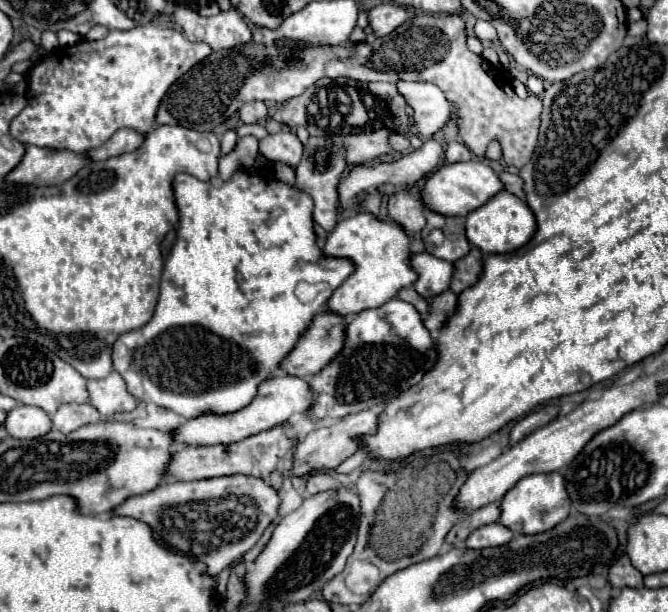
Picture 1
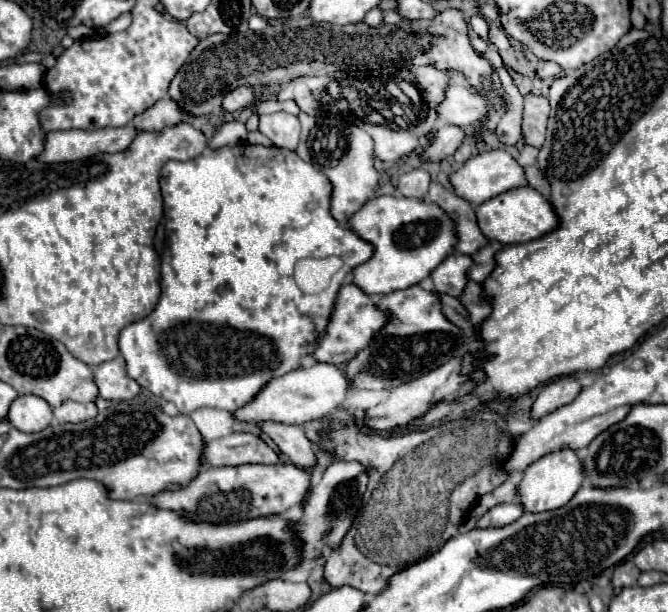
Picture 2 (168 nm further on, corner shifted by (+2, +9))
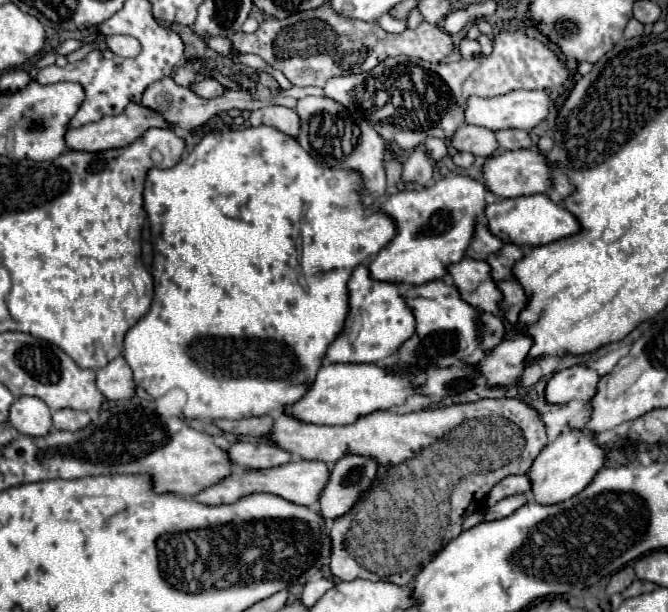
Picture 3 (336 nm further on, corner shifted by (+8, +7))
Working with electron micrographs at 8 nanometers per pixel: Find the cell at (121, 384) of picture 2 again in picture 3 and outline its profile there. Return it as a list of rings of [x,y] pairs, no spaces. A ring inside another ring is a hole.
[[[117,356],[105,368],[97,370],[97,388],[103,392],[107,400],[123,400],[135,396],[133,372],[123,356]],[[131,382],[131,392],[129,392]]]

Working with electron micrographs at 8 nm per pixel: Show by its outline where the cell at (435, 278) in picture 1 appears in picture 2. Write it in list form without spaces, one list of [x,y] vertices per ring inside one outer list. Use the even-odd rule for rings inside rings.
[[[449,254],[433,272],[431,280],[435,284],[435,290],[445,292],[449,296],[459,296],[463,292],[463,286],[467,282],[467,268],[471,266],[471,256],[465,254]]]

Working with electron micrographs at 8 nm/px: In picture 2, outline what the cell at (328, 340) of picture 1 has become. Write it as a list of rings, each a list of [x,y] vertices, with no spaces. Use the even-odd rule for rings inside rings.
[[[345,284],[341,286],[335,298],[335,308],[325,328],[325,334],[315,344],[313,358],[317,362],[327,362],[327,364],[345,364],[347,360],[351,360],[351,356],[355,356],[355,352],[363,350],[373,340],[373,336],[379,332],[379,328],[385,322],[387,322],[387,314],[379,312],[363,290],[359,290],[353,284]]]

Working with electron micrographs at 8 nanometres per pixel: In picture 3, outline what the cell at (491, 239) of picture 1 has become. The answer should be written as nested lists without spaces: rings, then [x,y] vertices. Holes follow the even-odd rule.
[[[531,194],[519,198],[507,198],[497,204],[489,204],[485,210],[489,220],[489,230],[497,234],[503,242],[513,242],[517,246],[543,246],[567,236],[573,236],[581,230],[577,218],[563,206],[555,204],[547,194]]]

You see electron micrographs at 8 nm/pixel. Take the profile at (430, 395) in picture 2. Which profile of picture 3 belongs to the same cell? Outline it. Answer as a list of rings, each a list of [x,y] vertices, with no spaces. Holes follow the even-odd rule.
[[[527,334],[505,338],[493,352],[485,354],[485,358],[477,362],[477,368],[489,384],[513,386],[521,380],[521,374],[527,368],[531,346],[533,340]]]

